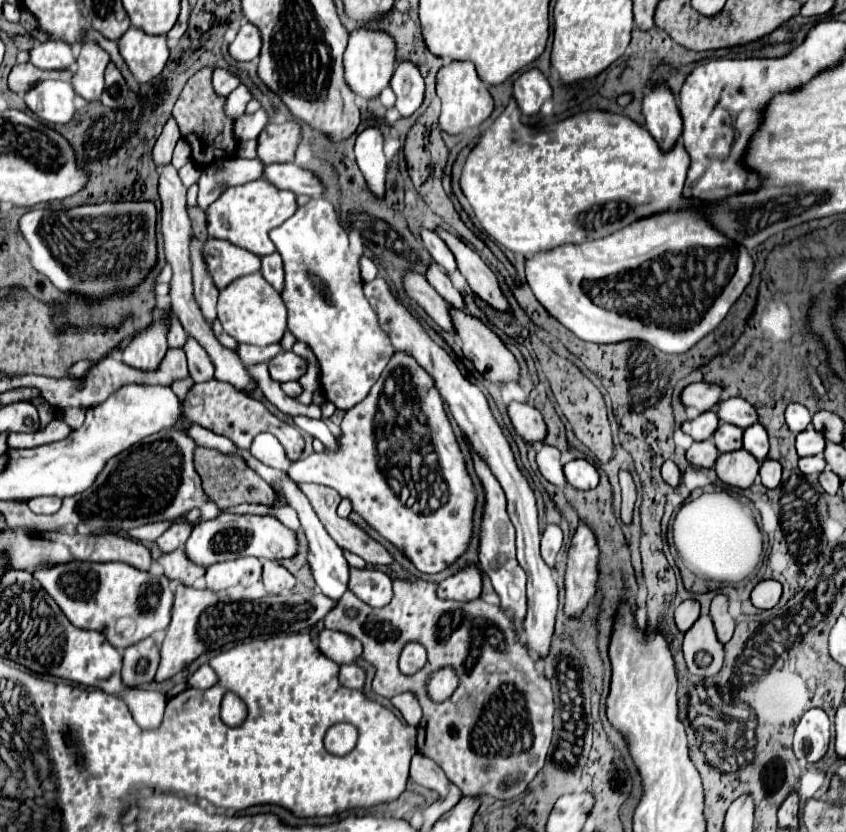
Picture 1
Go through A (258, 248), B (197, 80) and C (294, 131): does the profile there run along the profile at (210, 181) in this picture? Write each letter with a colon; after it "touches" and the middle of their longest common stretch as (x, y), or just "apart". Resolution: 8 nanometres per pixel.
A: touches (232, 186)
B: touches (217, 161)
C: touches (261, 160)

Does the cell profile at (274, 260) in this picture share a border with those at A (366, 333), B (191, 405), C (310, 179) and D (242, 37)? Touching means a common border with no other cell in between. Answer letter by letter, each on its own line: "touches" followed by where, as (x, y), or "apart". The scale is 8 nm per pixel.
A: touches (283, 269)
B: apart
C: apart
D: apart

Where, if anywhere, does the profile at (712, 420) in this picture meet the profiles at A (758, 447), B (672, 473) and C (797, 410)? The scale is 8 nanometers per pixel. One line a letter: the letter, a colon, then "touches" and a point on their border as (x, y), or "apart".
A: apart
B: apart
C: apart

